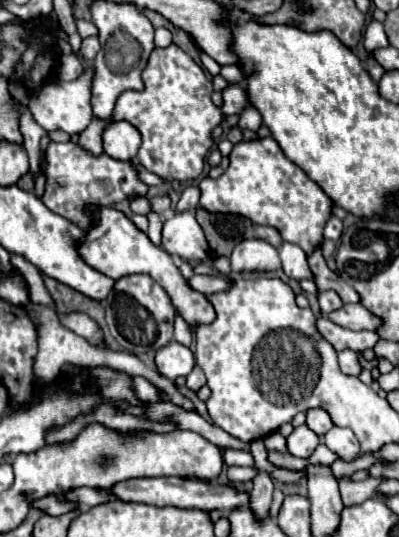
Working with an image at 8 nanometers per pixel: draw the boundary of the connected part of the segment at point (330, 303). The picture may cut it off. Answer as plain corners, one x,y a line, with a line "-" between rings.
322,291
322,293
318,293
318,301
320,301
322,313
326,313
326,315
336,311
336,309
340,309
344,305
336,291

